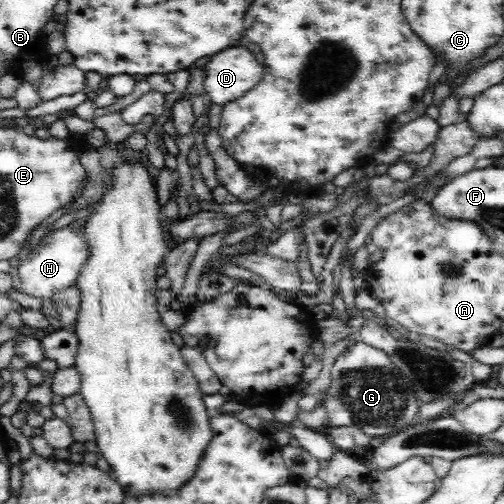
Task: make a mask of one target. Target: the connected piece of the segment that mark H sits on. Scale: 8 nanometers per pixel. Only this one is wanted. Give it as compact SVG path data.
M67 227L42 237L39 244L32 247L15 270L20 277L18 290L34 298L48 298L70 286L76 285L78 272L82 272L88 258L90 246L82 237L82 228Z

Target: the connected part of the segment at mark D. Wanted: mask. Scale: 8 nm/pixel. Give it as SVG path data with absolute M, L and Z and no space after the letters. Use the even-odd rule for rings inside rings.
M244 46L213 55L206 64L204 88L214 103L224 106L234 102L262 80L264 65L254 55Z

